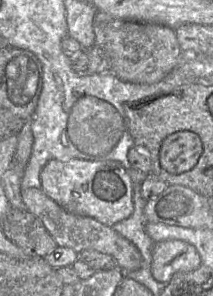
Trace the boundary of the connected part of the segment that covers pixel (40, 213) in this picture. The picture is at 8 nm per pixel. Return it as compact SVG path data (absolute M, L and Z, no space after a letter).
M22 188L21 196L25 208L42 222L58 246L71 248L77 253L83 250L96 250L109 254L115 259L117 267L125 272L125 276L129 272L140 268L142 257L137 247L112 227L106 226L91 217L66 211L49 198L41 188Z

